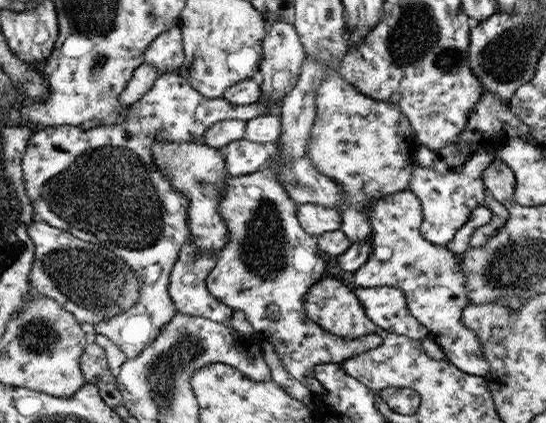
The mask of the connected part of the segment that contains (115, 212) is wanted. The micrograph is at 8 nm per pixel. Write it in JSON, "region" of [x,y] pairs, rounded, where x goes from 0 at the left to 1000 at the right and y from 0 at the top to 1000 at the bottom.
{"region":[[[516,50],[502,52],[498,61],[491,61],[491,73],[485,80],[484,95],[484,121],[480,130],[478,154],[474,163],[480,170],[484,182],[482,196],[478,199],[478,225],[471,243],[454,248],[454,251],[427,251],[414,234],[396,232],[383,234],[381,229],[374,232],[366,217],[352,208],[352,203],[342,194],[339,184],[330,180],[326,170],[321,173],[299,173],[288,182],[288,191],[282,194],[278,210],[271,222],[266,225],[266,232],[258,241],[238,248],[233,253],[231,284],[223,288],[223,296],[178,296],[161,310],[154,310],[147,298],[106,298],[106,300],[82,300],[77,310],[62,317],[59,336],[55,336],[55,352],[48,355],[44,364],[44,388],[46,388],[46,426],[51,442],[55,466],[66,485],[66,499],[70,518],[84,520],[88,527],[97,530],[99,537],[114,539],[121,546],[132,548],[136,556],[147,560],[147,565],[156,565],[158,572],[167,572],[176,579],[181,579],[190,591],[205,593],[209,600],[216,603],[229,615],[238,631],[244,634],[245,650],[256,660],[256,688],[260,695],[253,700],[253,714],[245,723],[216,738],[216,742],[205,747],[205,752],[194,752],[187,761],[172,768],[176,787],[194,792],[198,801],[205,804],[225,832],[229,832],[231,844],[236,849],[245,849],[258,839],[262,827],[267,827],[295,787],[297,778],[315,759],[319,745],[324,745],[328,738],[324,733],[322,719],[315,709],[315,700],[310,695],[310,669],[311,657],[315,655],[317,626],[326,617],[326,600],[332,596],[332,586],[339,582],[348,563],[348,537],[344,518],[344,489],[348,489],[348,468],[341,459],[333,459],[330,449],[322,449],[322,440],[317,433],[311,433],[311,423],[304,423],[293,404],[293,388],[286,383],[286,369],[282,369],[282,357],[278,357],[278,343],[282,333],[315,333],[315,338],[370,338],[374,340],[374,314],[385,296],[392,296],[397,286],[416,284],[416,281],[441,281],[456,286],[465,277],[476,277],[485,272],[485,243],[493,239],[516,239],[522,225],[527,225],[531,215],[538,210],[538,203],[546,196],[546,184],[551,177],[553,156],[559,149],[560,121],[553,95],[544,83],[544,69],[538,66],[538,59],[533,54],[524,54]]]}

